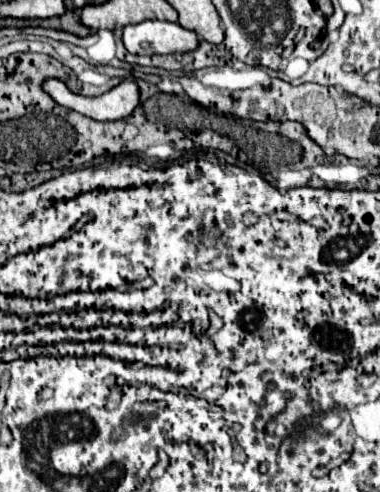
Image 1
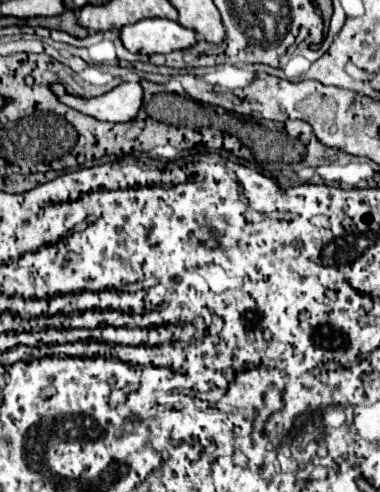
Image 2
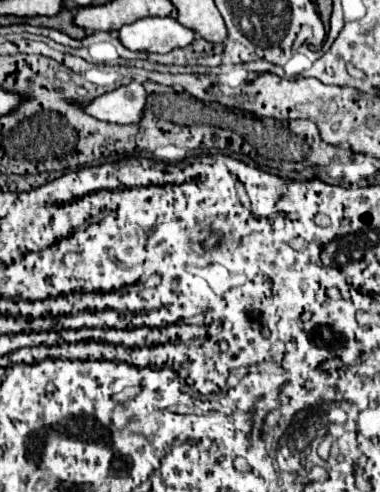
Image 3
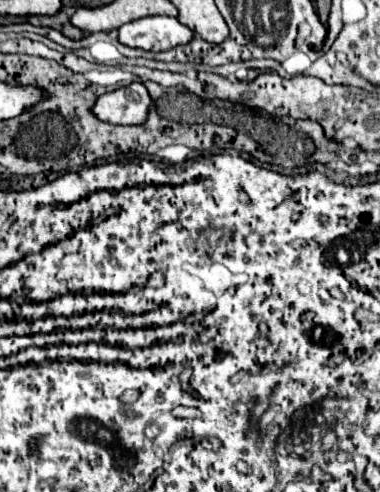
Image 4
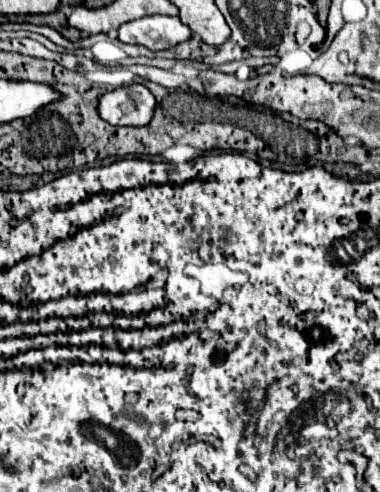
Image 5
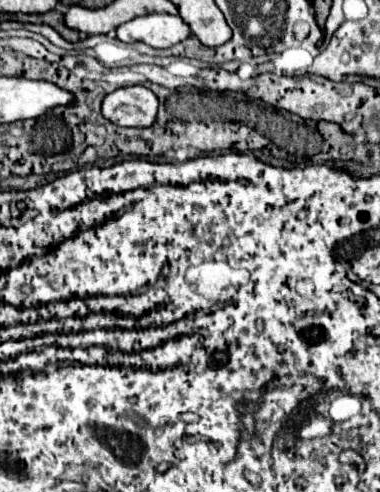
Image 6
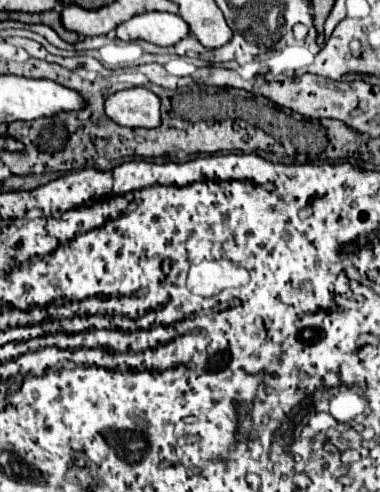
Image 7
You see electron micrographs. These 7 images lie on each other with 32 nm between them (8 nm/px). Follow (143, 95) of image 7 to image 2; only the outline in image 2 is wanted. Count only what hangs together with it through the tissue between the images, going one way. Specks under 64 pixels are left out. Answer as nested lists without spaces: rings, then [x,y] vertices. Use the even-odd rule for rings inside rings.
[[[122,82],[120,86],[96,98],[68,96],[62,84],[52,84],[52,92],[56,92],[56,96],[60,96],[60,100],[64,100],[64,104],[68,104],[70,108],[106,122],[130,122],[142,106],[140,82]]]

